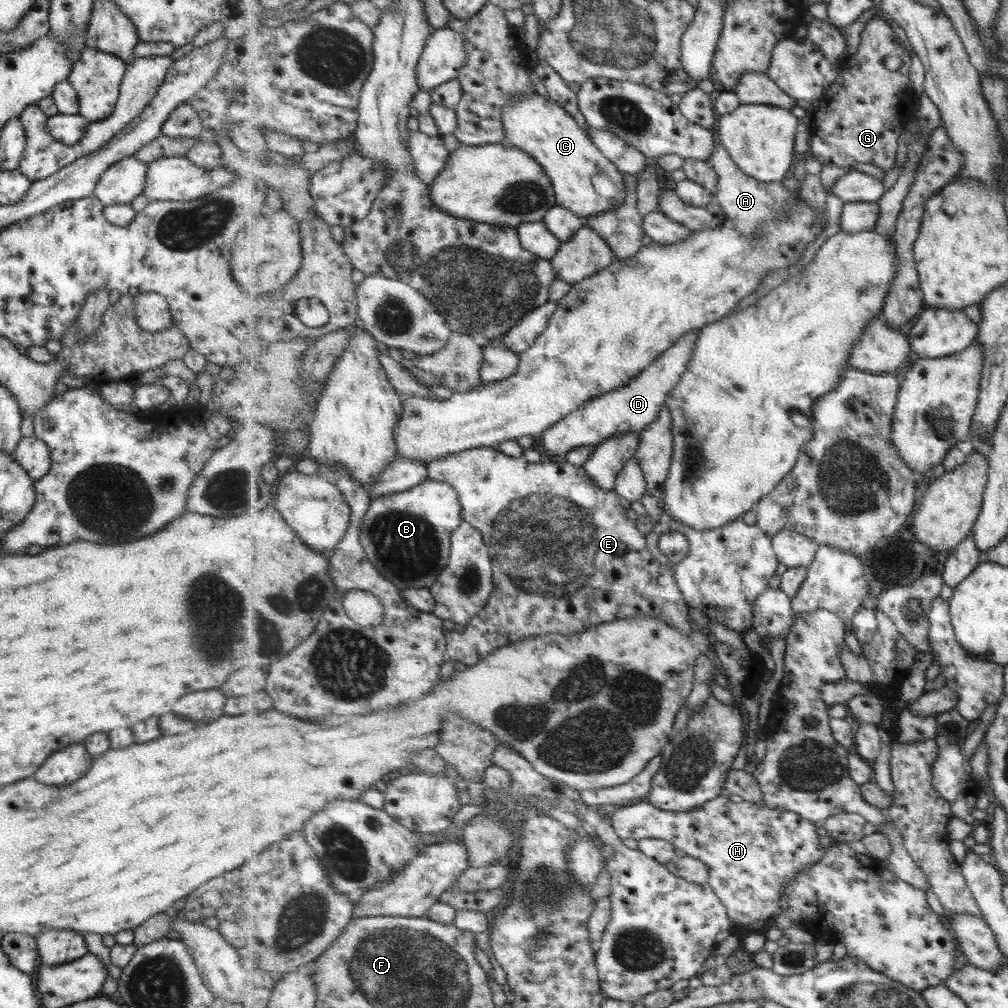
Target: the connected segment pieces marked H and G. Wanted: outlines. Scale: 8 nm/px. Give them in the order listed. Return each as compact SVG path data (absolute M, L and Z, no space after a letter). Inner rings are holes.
M728 793L699 809L680 813L661 810L649 802L635 802L614 810L609 820L622 839L666 840L687 855L705 862L711 872L707 883L724 902L735 933L751 934L754 932L744 930L753 922L774 920L782 912L782 894L788 882L806 866L823 860L830 846L822 830L800 814L745 800L732 802Z
M878 14L869 20L860 34L858 51L845 57L839 69L837 80L827 87L819 108L810 111L811 155L821 164L834 164L841 168L850 168L855 164L873 164L884 172L895 168L897 162L897 148L899 136L920 111L919 95L914 89L911 77L912 54L903 46L897 44L893 28L887 24L884 16ZM885 56L898 56L902 60L902 67L897 71L887 70L883 66Z

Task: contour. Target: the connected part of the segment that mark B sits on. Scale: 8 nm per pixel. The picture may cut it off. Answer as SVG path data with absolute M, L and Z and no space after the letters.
M427 480L404 492L379 495L371 501L369 513L365 515L361 531L361 542L369 560L389 582L393 582L403 592L409 588L419 588L429 592L437 577L449 564L453 532L463 520L463 506L460 494L448 483Z

